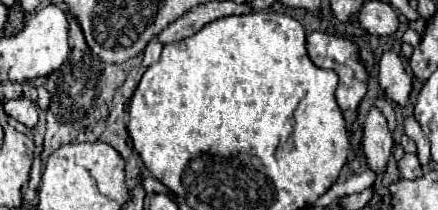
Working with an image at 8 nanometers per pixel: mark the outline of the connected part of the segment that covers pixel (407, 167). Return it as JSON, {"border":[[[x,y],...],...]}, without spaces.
{"border":[[[412,153],[404,155],[404,159],[400,161],[400,175],[404,179],[420,179],[422,177],[422,167],[420,167],[420,161],[416,155],[412,155]]]}

